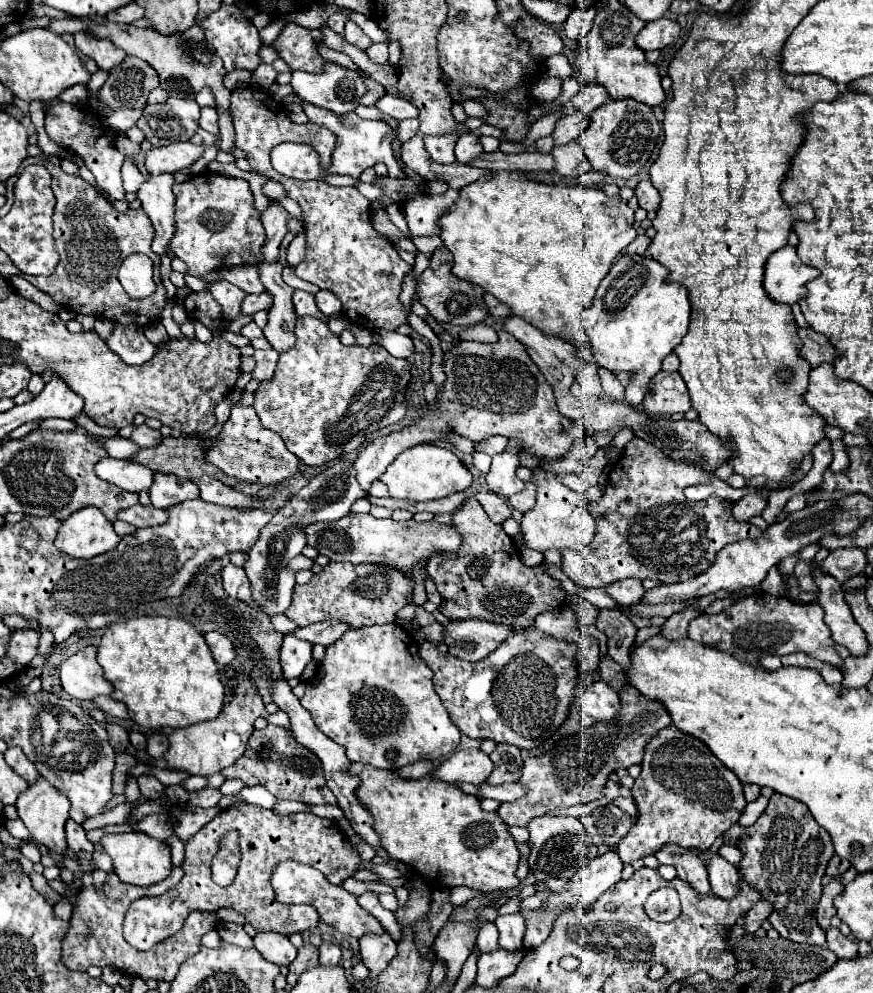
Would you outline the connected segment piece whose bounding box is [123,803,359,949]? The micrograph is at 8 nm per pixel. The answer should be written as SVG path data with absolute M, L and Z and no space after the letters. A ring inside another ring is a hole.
M237 803L229 809L219 811L213 821L209 821L185 843L185 859L181 863L185 877L177 885L177 889L171 889L161 897L137 899L131 905L125 915L123 935L137 949L151 949L155 943L177 933L191 911L217 911L221 907L235 909L257 931L277 931L283 935L313 931L319 923L319 913L311 905L297 905L297 915L291 915L289 905L279 905L275 901L275 893L269 885L269 875L273 867L285 859L307 863L319 869L329 883L339 885L343 879L351 877L353 871L357 871L359 853L335 821L321 819L313 813L279 815L273 809ZM229 831L239 833L241 863L233 883L221 887L211 879L211 861L219 851L221 837L225 837Z

